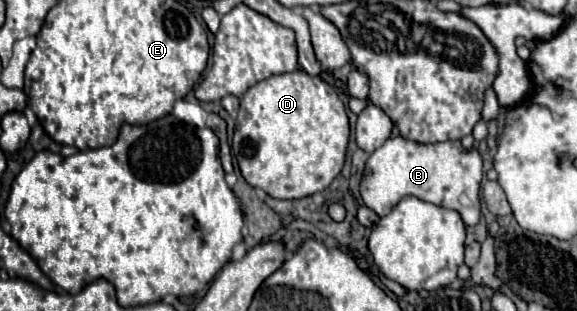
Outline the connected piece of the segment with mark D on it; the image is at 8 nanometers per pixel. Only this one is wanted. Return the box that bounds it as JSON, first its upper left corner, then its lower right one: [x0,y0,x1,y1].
[232,72,350,200]

